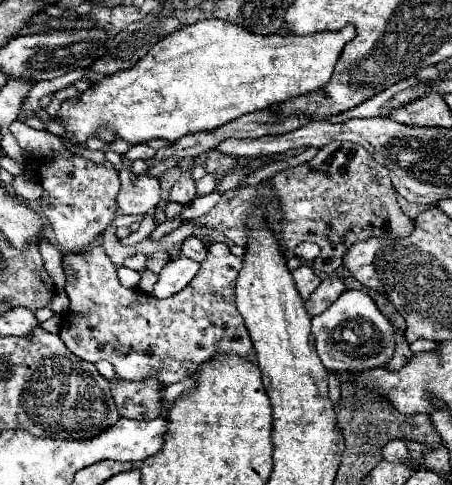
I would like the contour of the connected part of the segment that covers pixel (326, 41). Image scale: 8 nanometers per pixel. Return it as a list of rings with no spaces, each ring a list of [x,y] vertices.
[[[223,19],[199,21],[157,43],[133,69],[109,75],[83,91],[79,99],[63,103],[59,117],[75,145],[83,145],[99,127],[113,129],[131,145],[151,139],[177,141],[183,135],[213,131],[245,113],[323,89],[345,43],[353,37],[353,25],[333,33],[265,37]]]

